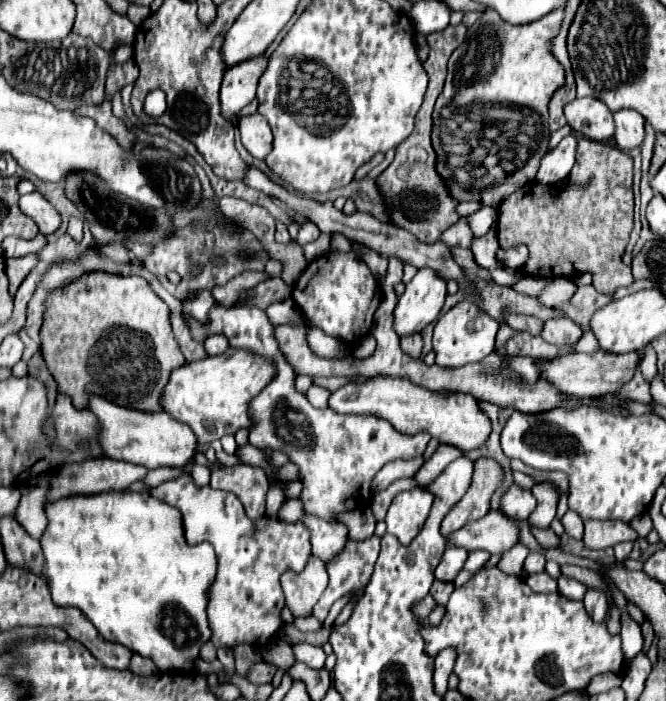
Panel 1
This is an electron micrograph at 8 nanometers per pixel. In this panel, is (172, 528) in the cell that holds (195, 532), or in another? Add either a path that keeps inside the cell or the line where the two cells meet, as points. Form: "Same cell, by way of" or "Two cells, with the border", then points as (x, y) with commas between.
Two cells, with the border (151, 492), (152, 496), (169, 502), (180, 509), (186, 542), (189, 542), (191, 545), (207, 542), (213, 546), (217, 561), (217, 571), (212, 584)

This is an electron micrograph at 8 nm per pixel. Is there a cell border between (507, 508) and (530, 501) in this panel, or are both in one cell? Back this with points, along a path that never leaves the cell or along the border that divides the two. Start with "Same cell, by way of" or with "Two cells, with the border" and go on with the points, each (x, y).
Same cell, by way of (519, 503)

